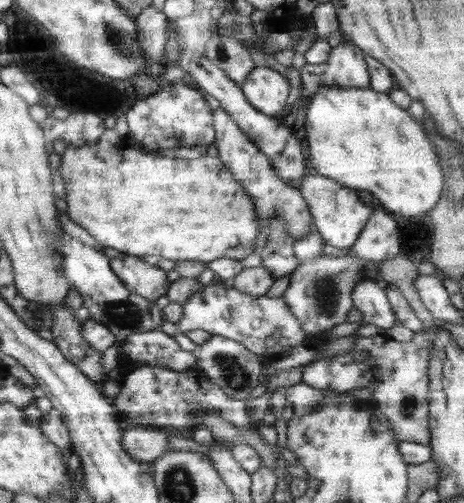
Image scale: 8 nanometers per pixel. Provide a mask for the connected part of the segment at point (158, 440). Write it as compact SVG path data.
M136 426L122 431L122 451L137 461L152 462L165 452L171 451L168 438L161 431Z

